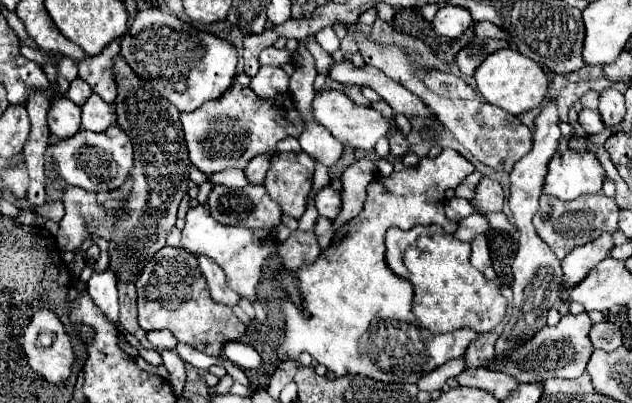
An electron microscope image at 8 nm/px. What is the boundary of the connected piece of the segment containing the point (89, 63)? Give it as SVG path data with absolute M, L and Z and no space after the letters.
M115 39L109 49L105 49L101 55L87 57L79 61L79 77L89 83L93 93L97 93L105 101L115 101L117 95L117 85L113 79L113 57L119 55L119 39Z

